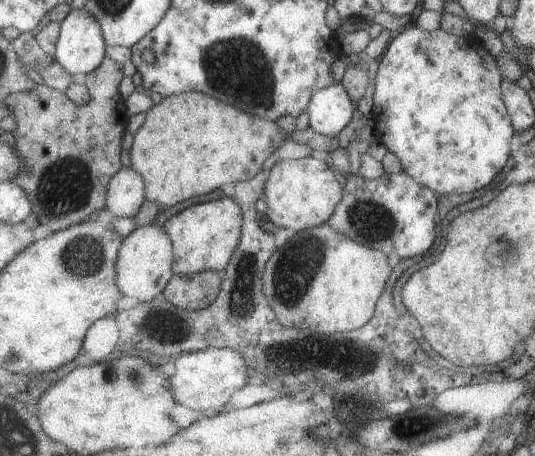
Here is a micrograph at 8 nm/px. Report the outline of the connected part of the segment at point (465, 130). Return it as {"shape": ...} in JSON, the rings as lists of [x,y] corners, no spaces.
{"shape":[[[411,23],[403,31],[390,36],[388,47],[377,60],[377,73],[372,80],[374,91],[373,107],[370,113],[375,142],[384,144],[387,151],[392,152],[398,158],[402,170],[408,176],[411,176],[418,184],[434,191],[437,196],[450,194],[450,192],[456,192],[456,194],[474,192],[474,190],[486,186],[496,176],[496,173],[500,172],[500,169],[508,160],[510,153],[508,151],[508,144],[510,144],[510,138],[516,133],[511,125],[511,120],[502,98],[500,70],[496,66],[495,57],[482,46],[478,38],[459,37],[442,29],[436,29],[432,32],[423,31]]]}

